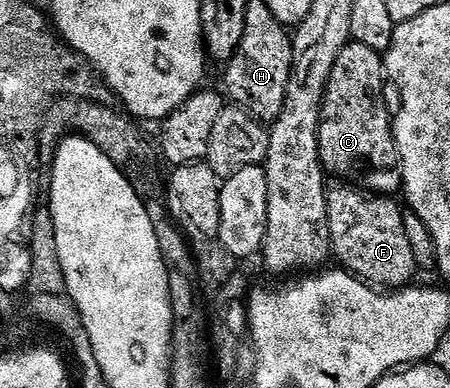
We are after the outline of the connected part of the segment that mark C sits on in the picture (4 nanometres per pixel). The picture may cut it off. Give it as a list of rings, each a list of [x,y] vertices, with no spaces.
[[[352,41],[347,47],[338,53],[338,61],[334,61],[334,69],[330,73],[330,81],[326,85],[324,94],[324,106],[320,109],[320,162],[329,176],[337,175],[337,180],[347,181],[363,190],[371,191],[378,195],[395,196],[401,190],[402,180],[400,178],[400,154],[396,151],[396,139],[392,136],[393,116],[388,115],[388,103],[384,100],[384,83],[386,84],[386,68],[381,52],[370,49],[366,45]]]

